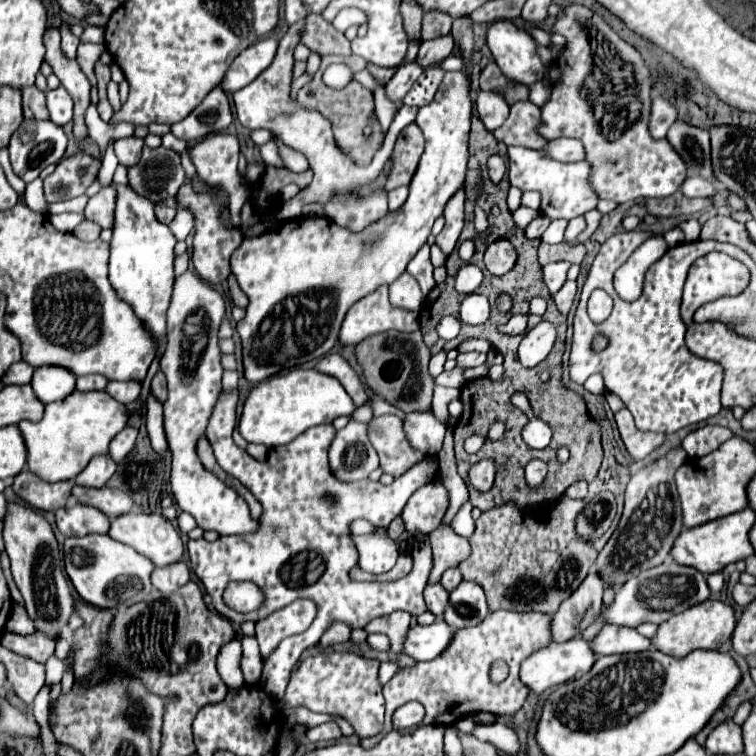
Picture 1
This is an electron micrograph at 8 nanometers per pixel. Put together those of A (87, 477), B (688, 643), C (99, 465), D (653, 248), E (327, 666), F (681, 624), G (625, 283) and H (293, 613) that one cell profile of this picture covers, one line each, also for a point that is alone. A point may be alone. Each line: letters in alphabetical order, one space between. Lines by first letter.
A C
B F
D G
E
H

